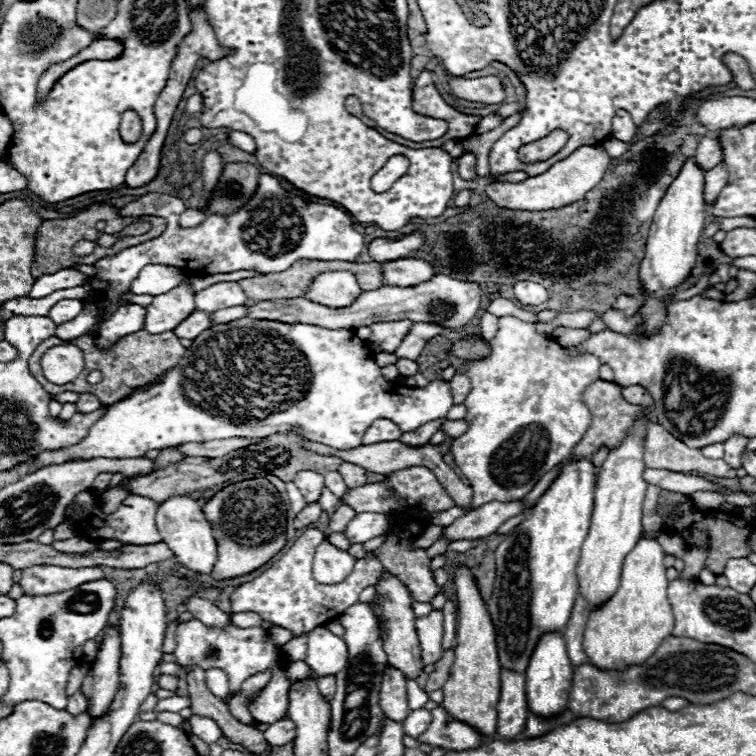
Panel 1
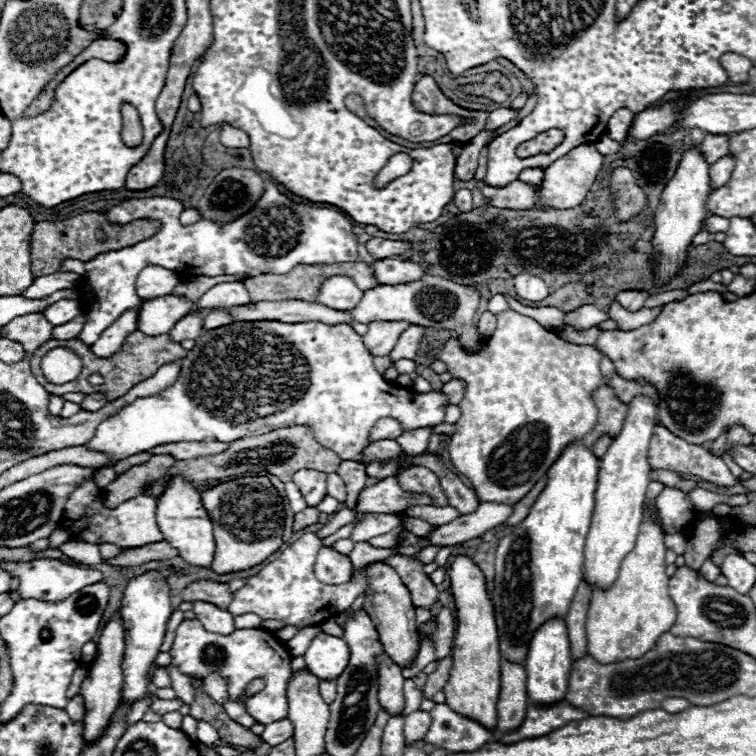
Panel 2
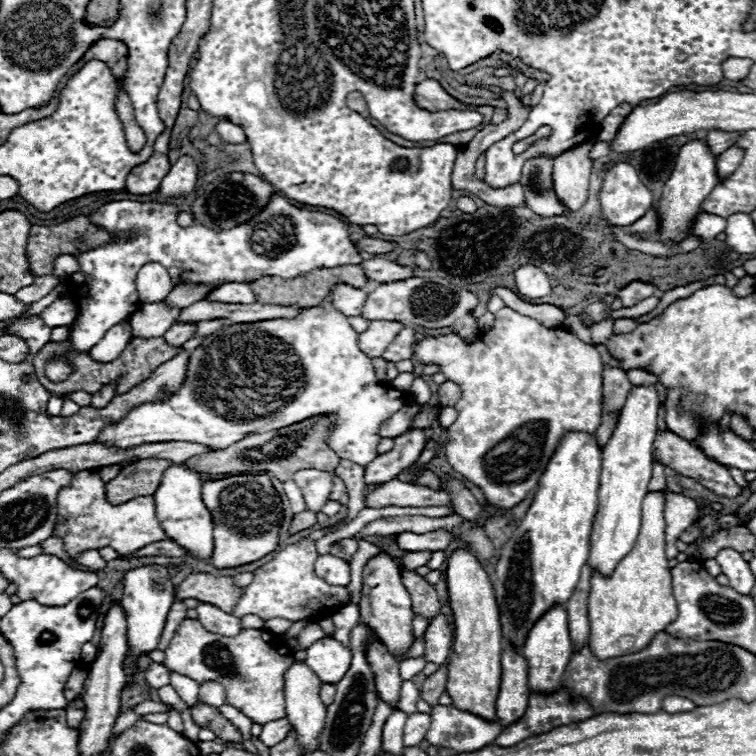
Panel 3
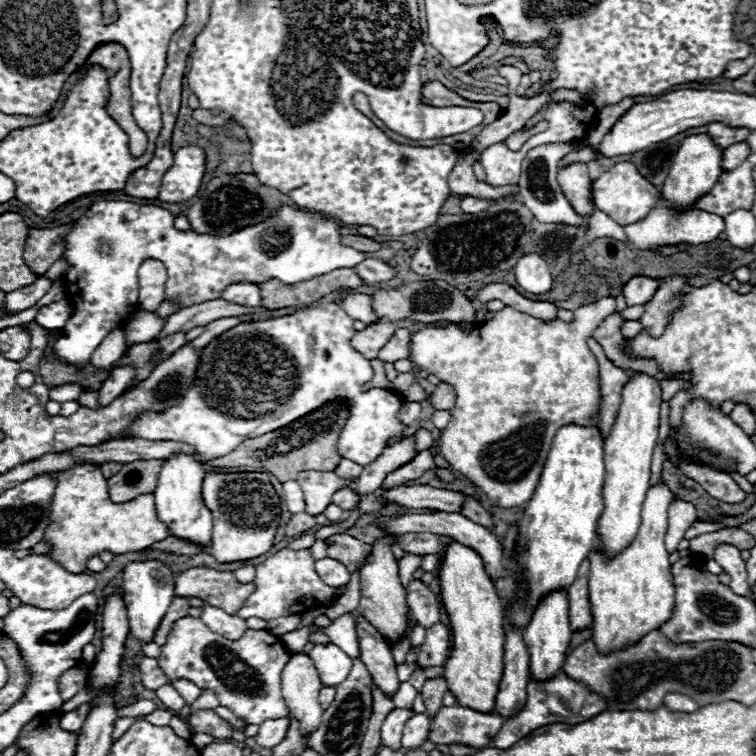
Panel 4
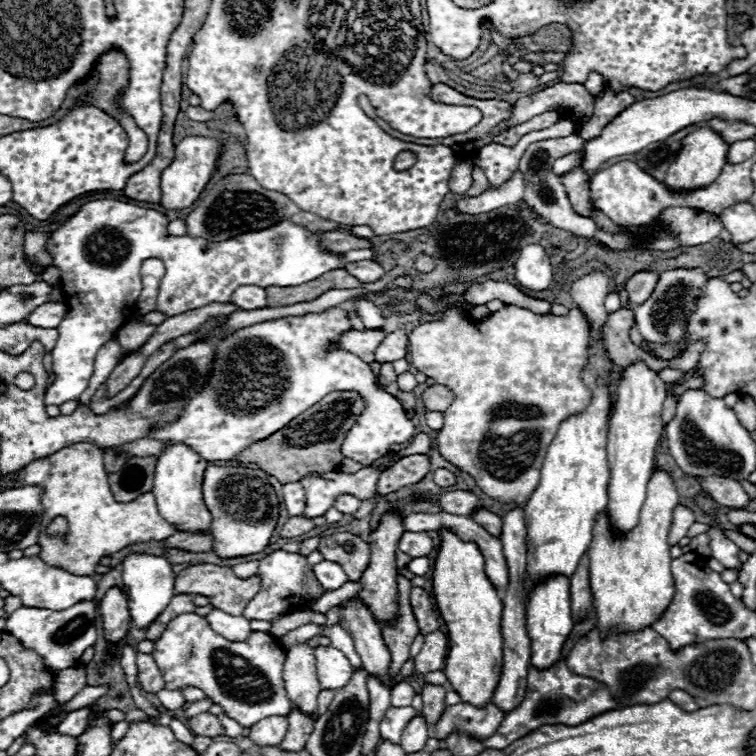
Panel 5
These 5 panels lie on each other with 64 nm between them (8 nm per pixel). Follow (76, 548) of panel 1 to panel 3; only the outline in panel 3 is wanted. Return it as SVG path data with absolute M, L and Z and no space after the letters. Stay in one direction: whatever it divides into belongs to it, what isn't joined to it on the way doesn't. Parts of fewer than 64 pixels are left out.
M88 550L88 552L84 552L78 562L84 564L86 568L90 568L90 570L102 570L102 568L106 566L106 562L104 562L102 556L98 554L98 550Z

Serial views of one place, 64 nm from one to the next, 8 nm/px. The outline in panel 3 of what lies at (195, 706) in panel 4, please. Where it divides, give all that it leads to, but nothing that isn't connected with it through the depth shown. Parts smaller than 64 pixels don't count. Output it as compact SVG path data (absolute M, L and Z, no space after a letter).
M216 682L202 684L200 694L198 694L198 702L208 704L212 708L220 708L224 704L224 688L220 688L220 684L216 684Z

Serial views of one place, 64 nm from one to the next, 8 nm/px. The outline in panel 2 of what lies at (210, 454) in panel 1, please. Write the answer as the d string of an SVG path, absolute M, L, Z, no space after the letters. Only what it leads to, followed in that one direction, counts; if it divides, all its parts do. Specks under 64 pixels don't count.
M176 442L176 444L162 444L162 446L154 446L148 452L152 456L160 456L160 454L170 454L176 460L188 460L188 458L196 458L196 456L210 456L210 454L218 454L222 450L226 450L230 444L220 444L220 442Z

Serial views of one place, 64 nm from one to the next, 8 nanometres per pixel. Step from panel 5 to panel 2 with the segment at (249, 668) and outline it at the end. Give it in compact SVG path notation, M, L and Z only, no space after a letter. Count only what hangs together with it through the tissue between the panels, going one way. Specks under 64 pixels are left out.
M184 620L176 630L176 638L168 654L172 658L170 666L176 666L182 674L188 674L192 678L206 678L208 674L222 676L228 684L230 700L244 698L246 686L252 680L262 678L264 690L244 698L246 712L260 724L286 718L288 714L286 686L292 672L292 654L278 638L274 638L272 632L260 628L248 628L248 630L236 630L232 632L232 636L220 636L204 630L204 626L198 620Z

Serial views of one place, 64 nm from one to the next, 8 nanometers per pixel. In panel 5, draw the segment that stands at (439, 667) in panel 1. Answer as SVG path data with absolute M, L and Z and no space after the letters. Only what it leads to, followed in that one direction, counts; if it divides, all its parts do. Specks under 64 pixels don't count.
M434 684L424 686L424 690L422 690L422 700L424 700L422 718L426 720L428 726L434 726L440 720L444 708L446 708L444 696L446 696L446 688L434 686Z

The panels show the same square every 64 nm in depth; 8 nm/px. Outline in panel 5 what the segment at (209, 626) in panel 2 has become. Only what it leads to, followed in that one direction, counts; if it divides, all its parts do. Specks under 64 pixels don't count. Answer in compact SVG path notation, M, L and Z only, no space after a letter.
M214 608L206 620L212 624L212 630L218 632L220 636L224 636L226 640L232 642L246 642L248 636L254 632L250 628L250 620L246 620L244 616L230 616L218 608Z

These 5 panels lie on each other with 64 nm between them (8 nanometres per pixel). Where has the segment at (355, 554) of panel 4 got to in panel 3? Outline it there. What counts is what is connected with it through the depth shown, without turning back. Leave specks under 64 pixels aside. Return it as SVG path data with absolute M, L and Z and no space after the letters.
M342 538L342 540L338 540L338 542L334 542L330 546L330 554L332 556L338 556L338 558L348 560L348 562L356 554L356 550L358 550L358 540L356 538Z

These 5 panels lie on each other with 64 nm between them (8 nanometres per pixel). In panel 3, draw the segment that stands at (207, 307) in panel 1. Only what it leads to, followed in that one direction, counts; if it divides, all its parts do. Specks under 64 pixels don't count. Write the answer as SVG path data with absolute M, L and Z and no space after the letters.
M228 282L214 290L206 300L218 300L218 302L232 302L232 304L254 304L256 296L248 282Z

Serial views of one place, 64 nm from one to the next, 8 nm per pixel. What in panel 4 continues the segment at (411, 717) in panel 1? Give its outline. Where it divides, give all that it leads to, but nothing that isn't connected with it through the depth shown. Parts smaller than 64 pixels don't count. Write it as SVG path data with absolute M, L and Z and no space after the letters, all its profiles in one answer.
M414 714L402 732L402 748L404 750L418 750L430 732L430 718L426 714Z

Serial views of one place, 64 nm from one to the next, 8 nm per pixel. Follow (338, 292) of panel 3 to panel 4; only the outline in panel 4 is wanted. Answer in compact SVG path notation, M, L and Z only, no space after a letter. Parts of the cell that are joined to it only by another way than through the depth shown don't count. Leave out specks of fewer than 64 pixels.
M344 292L342 300L340 300L342 308L348 312L348 316L352 316L354 320L362 320L364 324L378 324L380 318L376 316L374 308L372 308L372 300L366 294L352 294L352 292Z

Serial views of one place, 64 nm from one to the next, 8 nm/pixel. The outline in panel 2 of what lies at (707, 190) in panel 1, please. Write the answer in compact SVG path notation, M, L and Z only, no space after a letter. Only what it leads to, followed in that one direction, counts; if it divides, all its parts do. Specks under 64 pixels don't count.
M726 154L724 158L720 158L718 162L712 164L712 184L714 184L714 190L720 188L720 184L726 184L730 180L730 174L736 166L736 158L734 154Z

